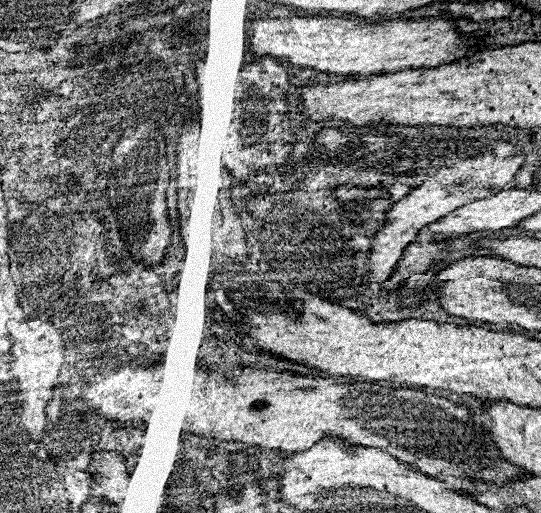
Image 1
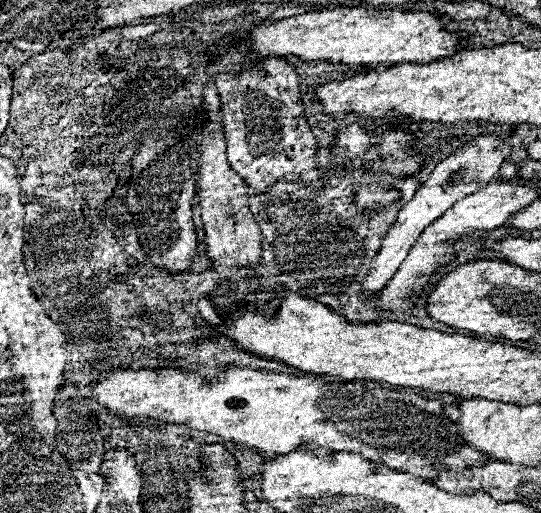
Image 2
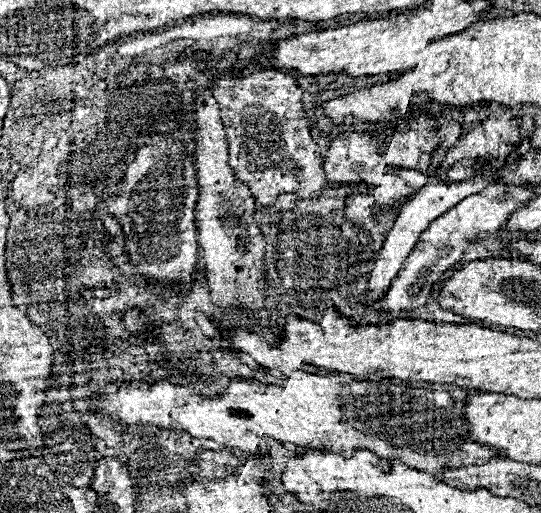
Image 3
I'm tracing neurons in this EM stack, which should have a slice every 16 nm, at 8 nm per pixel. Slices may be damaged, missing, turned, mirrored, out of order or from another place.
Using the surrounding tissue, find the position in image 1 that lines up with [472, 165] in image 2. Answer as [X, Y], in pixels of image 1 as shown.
[486, 171]

